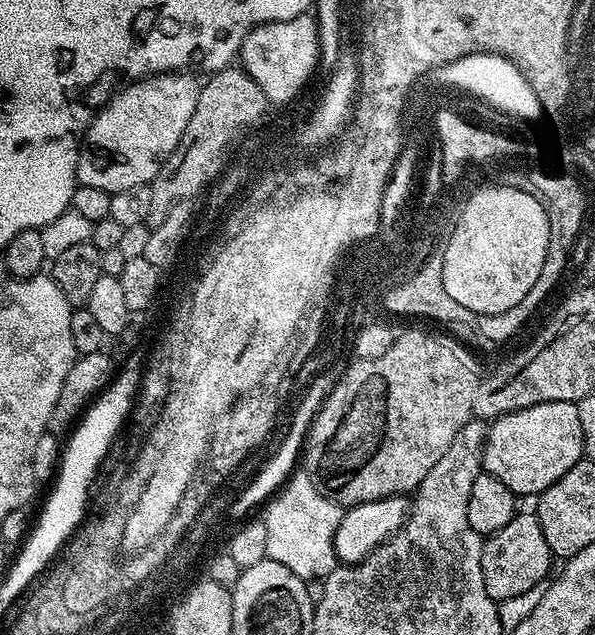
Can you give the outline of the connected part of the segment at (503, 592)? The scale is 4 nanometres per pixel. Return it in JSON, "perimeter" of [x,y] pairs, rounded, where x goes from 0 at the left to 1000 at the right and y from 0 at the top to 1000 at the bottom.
{"perimeter":[[[866,808],[861,820],[847,827],[832,843],[815,844],[810,857],[810,894],[813,896],[813,928],[820,928],[820,940],[842,946],[854,940],[874,940],[874,934],[887,934],[887,928],[906,923],[911,910],[924,899],[928,876],[921,865],[921,852],[914,852],[914,833],[908,833],[903,809],[877,811]]]}

